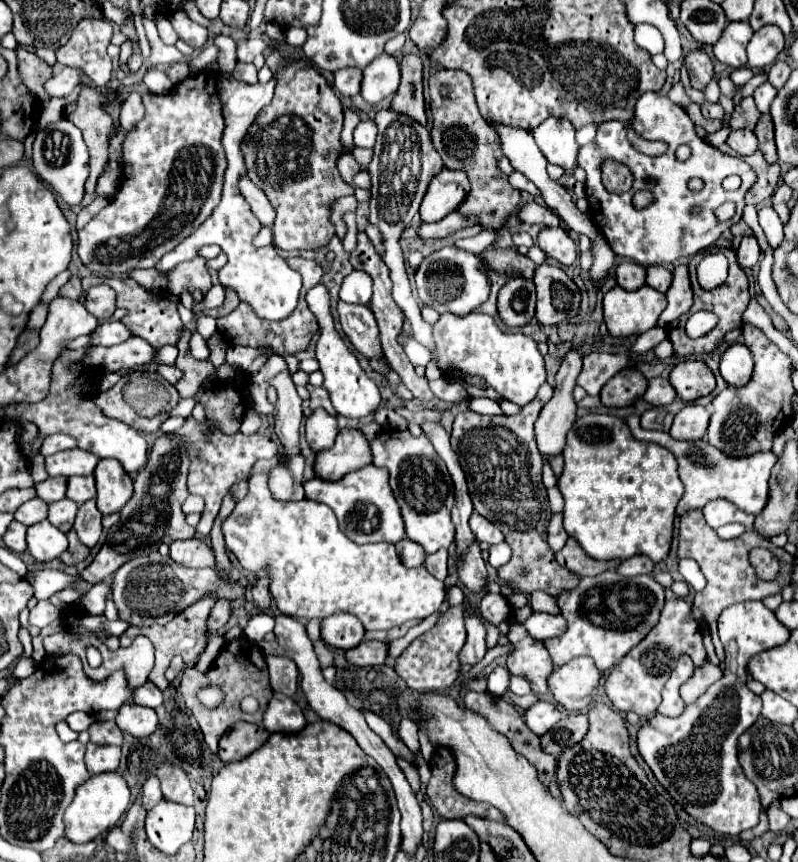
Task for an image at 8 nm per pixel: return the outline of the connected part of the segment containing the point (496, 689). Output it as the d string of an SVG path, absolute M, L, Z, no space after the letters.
M496 667L487 679L487 691L496 697L501 697L509 686L510 673L507 668Z

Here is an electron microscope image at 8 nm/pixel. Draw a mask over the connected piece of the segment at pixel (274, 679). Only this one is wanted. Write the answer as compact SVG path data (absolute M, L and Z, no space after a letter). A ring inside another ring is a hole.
M267 655L267 665L273 691L293 697L299 689L299 671L295 661L285 655Z

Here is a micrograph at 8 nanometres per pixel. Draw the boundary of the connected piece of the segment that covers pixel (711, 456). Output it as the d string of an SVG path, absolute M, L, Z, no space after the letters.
M637 415L625 417L625 423L631 429L635 439L659 443L659 445L667 447L669 451L673 451L673 455L677 457L679 479L685 487L685 493L677 505L677 515L683 515L689 509L703 509L705 503L715 497L725 497L725 499L733 501L739 509L753 513L753 515L761 513L761 509L767 505L769 473L771 473L773 465L777 463L775 453L767 451L767 453L755 453L753 457L731 459L731 457L725 457L719 449L713 449L705 439L701 439L701 441L675 441L665 431L645 431L645 429L641 429Z

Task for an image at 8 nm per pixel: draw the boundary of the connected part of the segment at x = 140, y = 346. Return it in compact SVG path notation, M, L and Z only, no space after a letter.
M129 337L115 347L93 347L89 355L85 355L85 365L93 365L103 369L105 373L117 373L121 369L133 369L137 365L149 365L153 359L153 349L145 339Z

